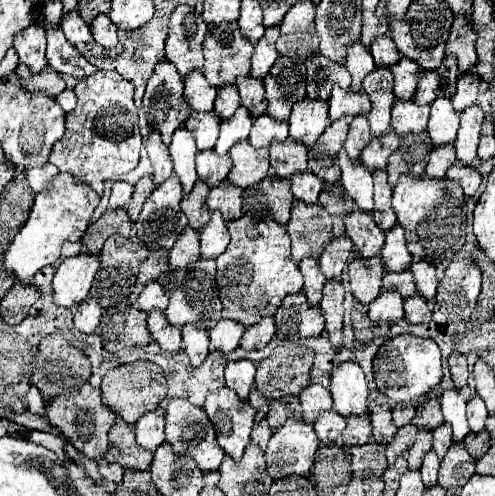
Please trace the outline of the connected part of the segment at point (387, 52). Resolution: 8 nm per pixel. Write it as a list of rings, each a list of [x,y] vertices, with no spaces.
[[[390,37],[376,39],[370,45],[370,51],[372,51],[372,57],[376,61],[376,67],[390,67],[390,65],[396,65],[396,61],[400,61],[400,53]]]

